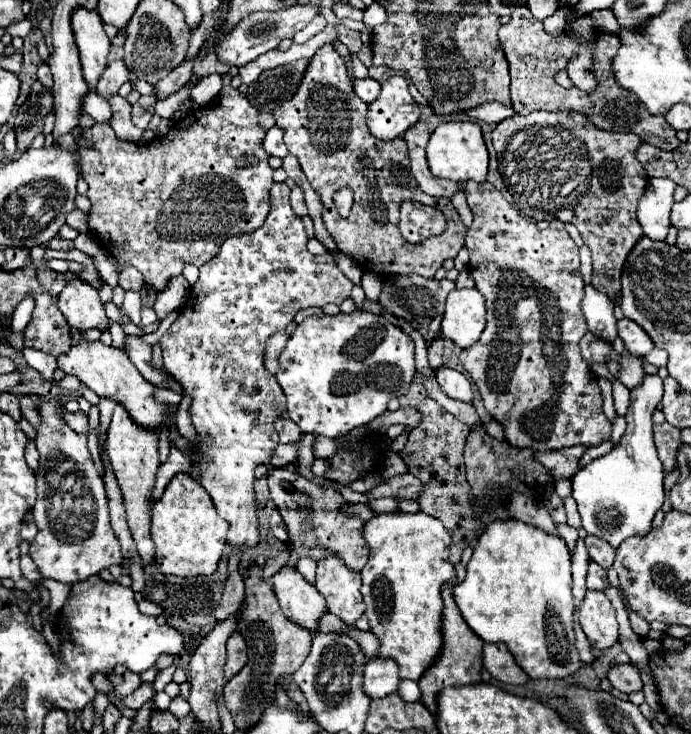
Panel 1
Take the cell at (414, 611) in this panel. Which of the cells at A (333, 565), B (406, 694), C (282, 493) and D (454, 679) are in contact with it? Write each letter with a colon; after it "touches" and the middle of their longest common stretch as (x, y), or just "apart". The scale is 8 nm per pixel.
A: touches (361, 593)
B: touches (409, 679)
C: touches (367, 547)
D: touches (440, 626)

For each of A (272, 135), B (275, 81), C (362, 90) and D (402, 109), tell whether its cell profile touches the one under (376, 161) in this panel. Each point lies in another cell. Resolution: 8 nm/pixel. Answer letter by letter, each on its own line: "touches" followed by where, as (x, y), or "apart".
A: touches (282, 137)
B: touches (296, 88)
C: touches (357, 94)
D: touches (376, 135)

